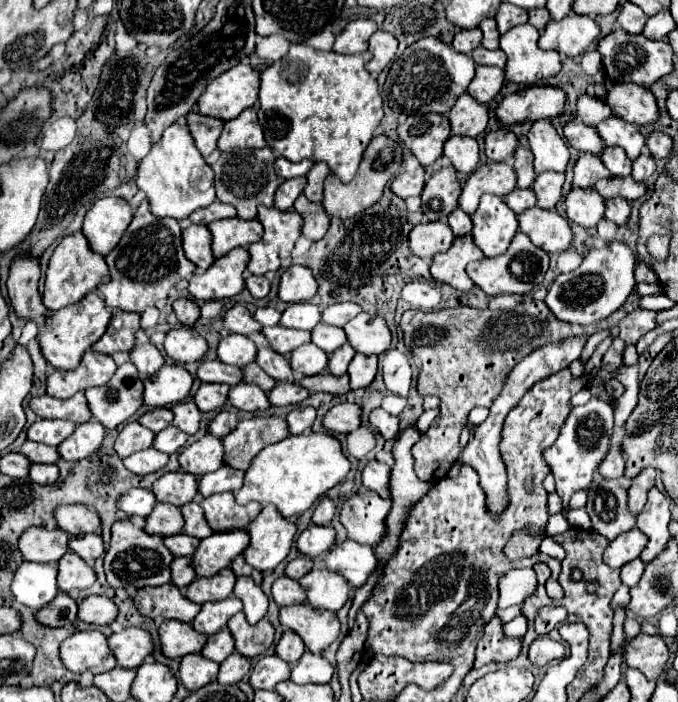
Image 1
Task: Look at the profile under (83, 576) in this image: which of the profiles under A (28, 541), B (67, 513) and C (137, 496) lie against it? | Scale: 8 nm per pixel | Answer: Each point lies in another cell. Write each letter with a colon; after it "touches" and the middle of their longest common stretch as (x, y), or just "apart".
A: touches (63, 555)
B: apart
C: apart

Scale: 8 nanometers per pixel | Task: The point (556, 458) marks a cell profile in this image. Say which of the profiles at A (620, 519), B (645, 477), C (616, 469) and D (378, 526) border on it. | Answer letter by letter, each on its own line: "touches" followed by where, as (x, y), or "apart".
A: touches (591, 482)
B: apart
C: touches (603, 458)
D: apart

